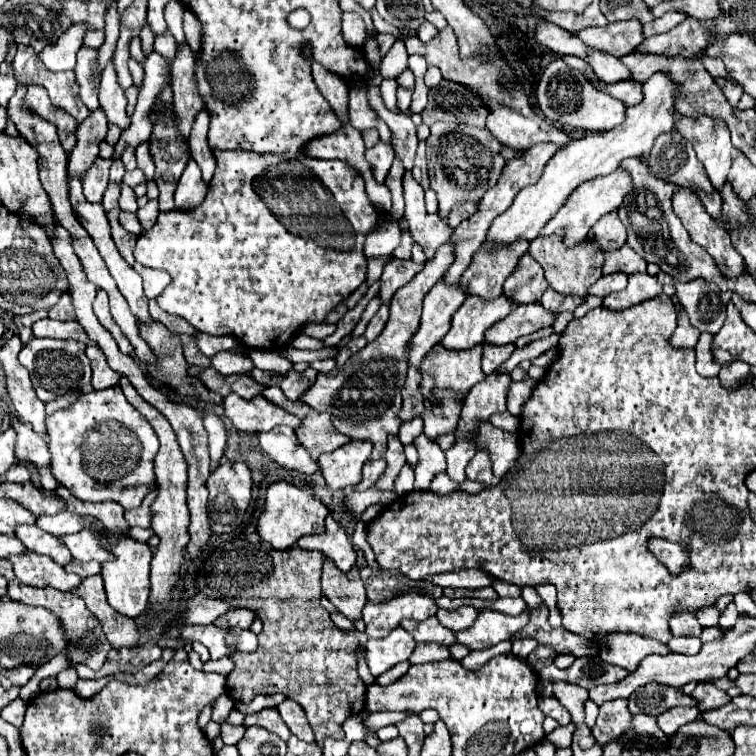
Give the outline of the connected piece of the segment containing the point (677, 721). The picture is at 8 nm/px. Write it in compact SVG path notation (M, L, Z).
M674 707L670 711L664 711L662 715L658 715L658 727L666 733L666 735L674 735L682 725L696 721L700 715L700 711L696 707Z

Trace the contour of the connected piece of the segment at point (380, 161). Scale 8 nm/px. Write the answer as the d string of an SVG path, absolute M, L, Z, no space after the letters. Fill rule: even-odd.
M380 141L374 149L366 149L364 155L366 155L366 161L372 167L374 179L378 183L384 183L386 173L388 173L390 165L392 165L392 159L394 159L394 149L390 145L386 145L386 143Z

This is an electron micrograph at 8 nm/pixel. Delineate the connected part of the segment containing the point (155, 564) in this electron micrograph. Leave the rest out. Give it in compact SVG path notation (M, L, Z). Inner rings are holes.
M126 377L120 379L120 387L128 399L128 403L138 409L148 423L152 425L152 429L156 431L158 439L160 439L160 451L154 459L154 471L156 471L156 479L158 479L158 497L152 503L152 529L154 533L160 537L158 547L154 549L154 557L152 557L152 565L150 565L150 603L156 607L166 607L170 603L170 587L176 583L178 579L178 571L182 565L182 547L190 541L188 535L188 521L190 521L190 513L186 507L186 459L178 447L178 441L174 439L174 431L170 427L170 423L166 421L166 417L162 413L158 413L154 407L150 407L130 385L130 381Z

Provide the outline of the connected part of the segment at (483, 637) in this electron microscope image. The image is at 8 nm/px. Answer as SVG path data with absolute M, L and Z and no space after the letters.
M484 609L478 615L474 627L462 633L454 633L454 635L458 643L468 645L470 649L488 649L488 647L498 645L500 641L510 641L514 633L526 627L528 619L530 619L528 611L524 611L518 617L510 617L510 615L502 615L500 611Z

